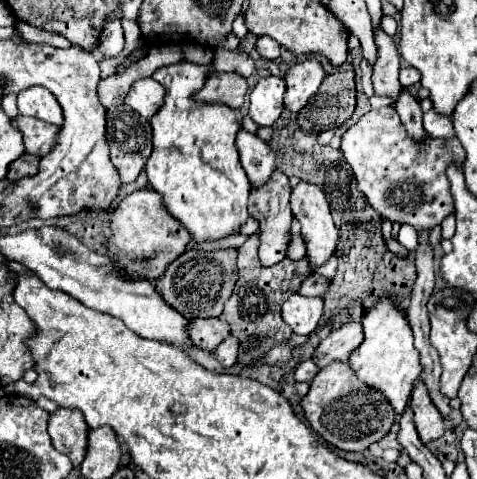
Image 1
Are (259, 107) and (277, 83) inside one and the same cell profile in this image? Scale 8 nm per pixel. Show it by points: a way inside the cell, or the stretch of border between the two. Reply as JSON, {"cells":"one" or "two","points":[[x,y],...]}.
{"cells":"one","points":[[268,94]]}

